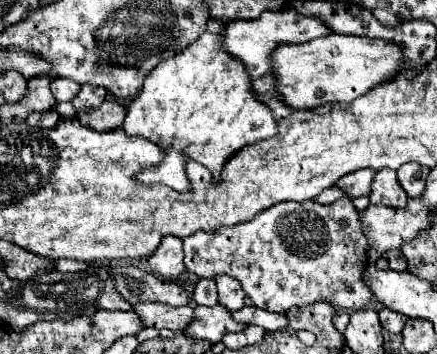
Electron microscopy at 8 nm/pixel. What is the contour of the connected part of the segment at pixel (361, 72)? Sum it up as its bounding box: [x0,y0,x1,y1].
[272,34,406,110]

